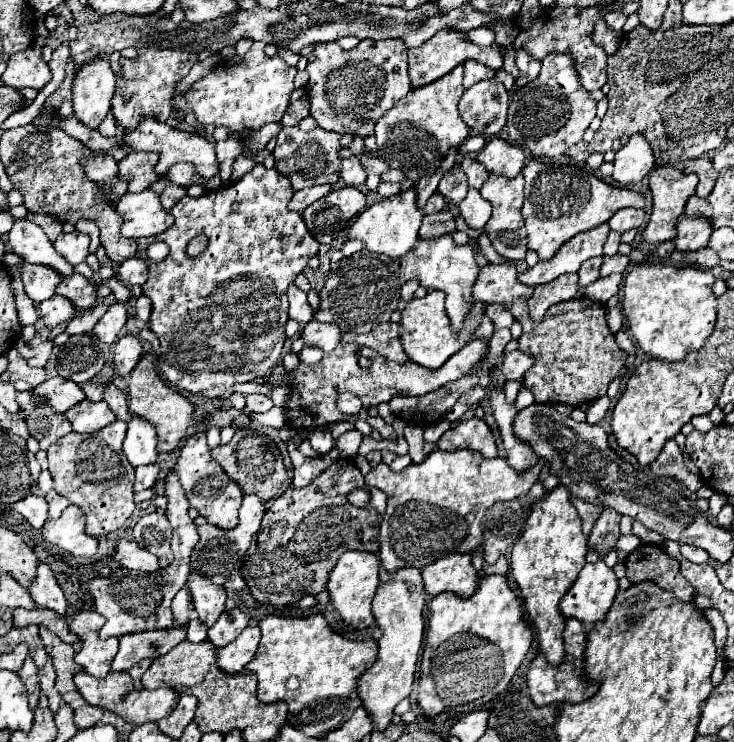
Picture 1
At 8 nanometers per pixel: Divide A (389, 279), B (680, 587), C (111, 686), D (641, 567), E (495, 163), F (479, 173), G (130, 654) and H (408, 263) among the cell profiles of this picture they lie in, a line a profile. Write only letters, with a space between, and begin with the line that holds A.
A H
B D
C
E
F
G

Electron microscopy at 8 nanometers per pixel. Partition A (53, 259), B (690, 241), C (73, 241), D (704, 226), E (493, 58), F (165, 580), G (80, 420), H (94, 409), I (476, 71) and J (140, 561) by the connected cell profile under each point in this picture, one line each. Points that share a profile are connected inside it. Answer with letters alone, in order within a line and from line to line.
A
B D
C
E
F
G H
I
J

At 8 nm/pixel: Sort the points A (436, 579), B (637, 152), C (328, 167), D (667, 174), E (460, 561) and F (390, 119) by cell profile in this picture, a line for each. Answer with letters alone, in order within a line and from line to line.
A E
B
C
D
F

